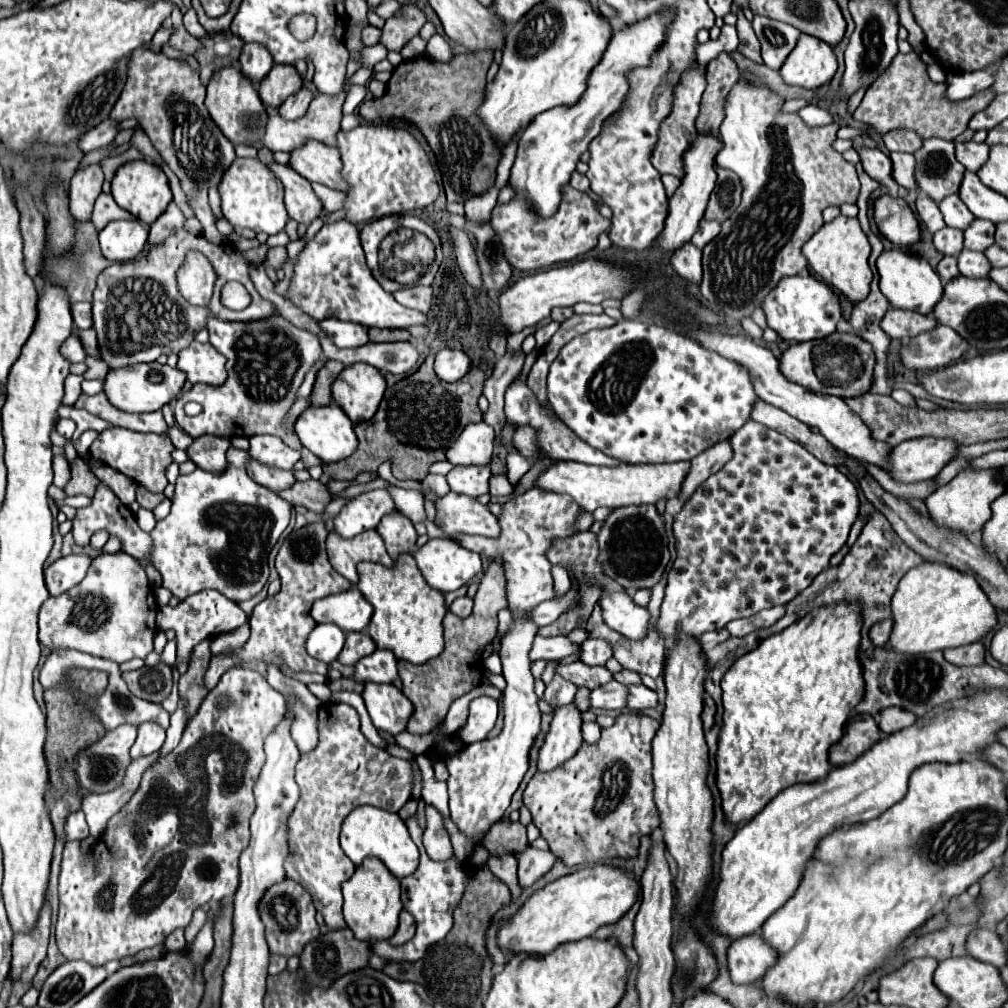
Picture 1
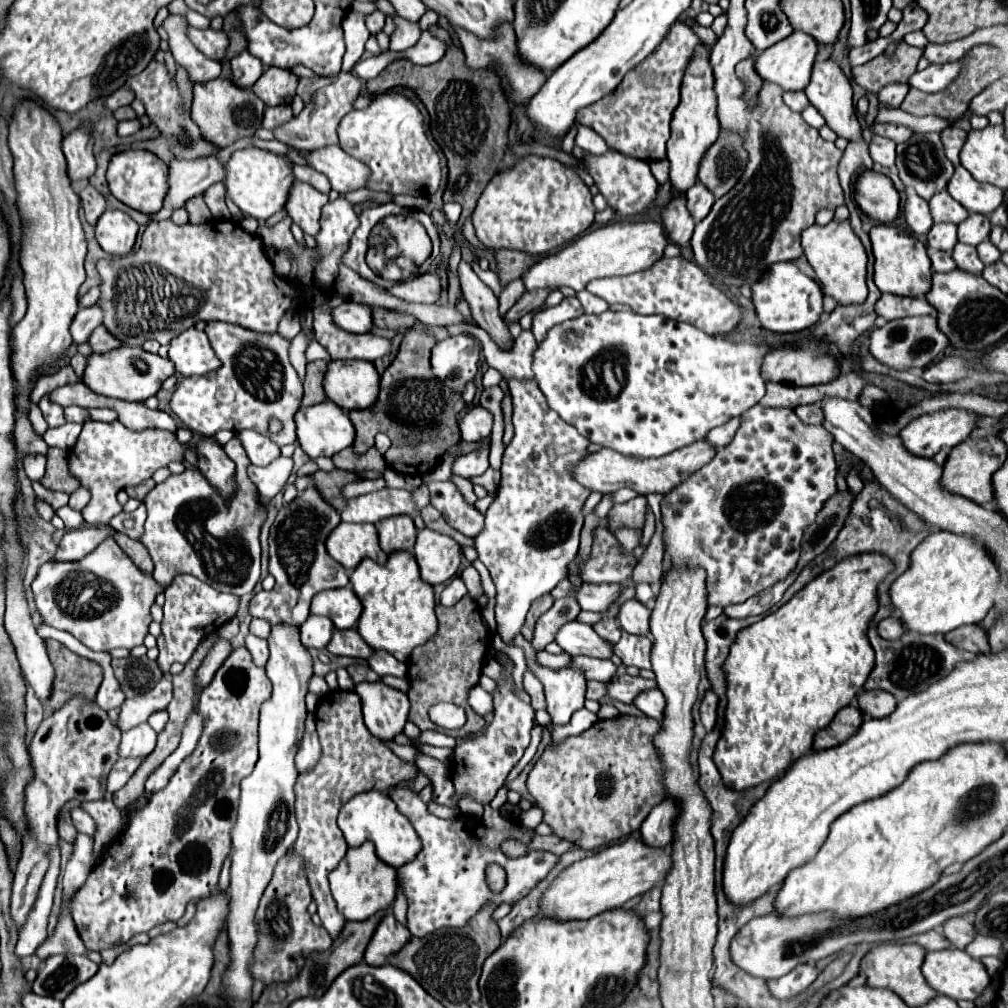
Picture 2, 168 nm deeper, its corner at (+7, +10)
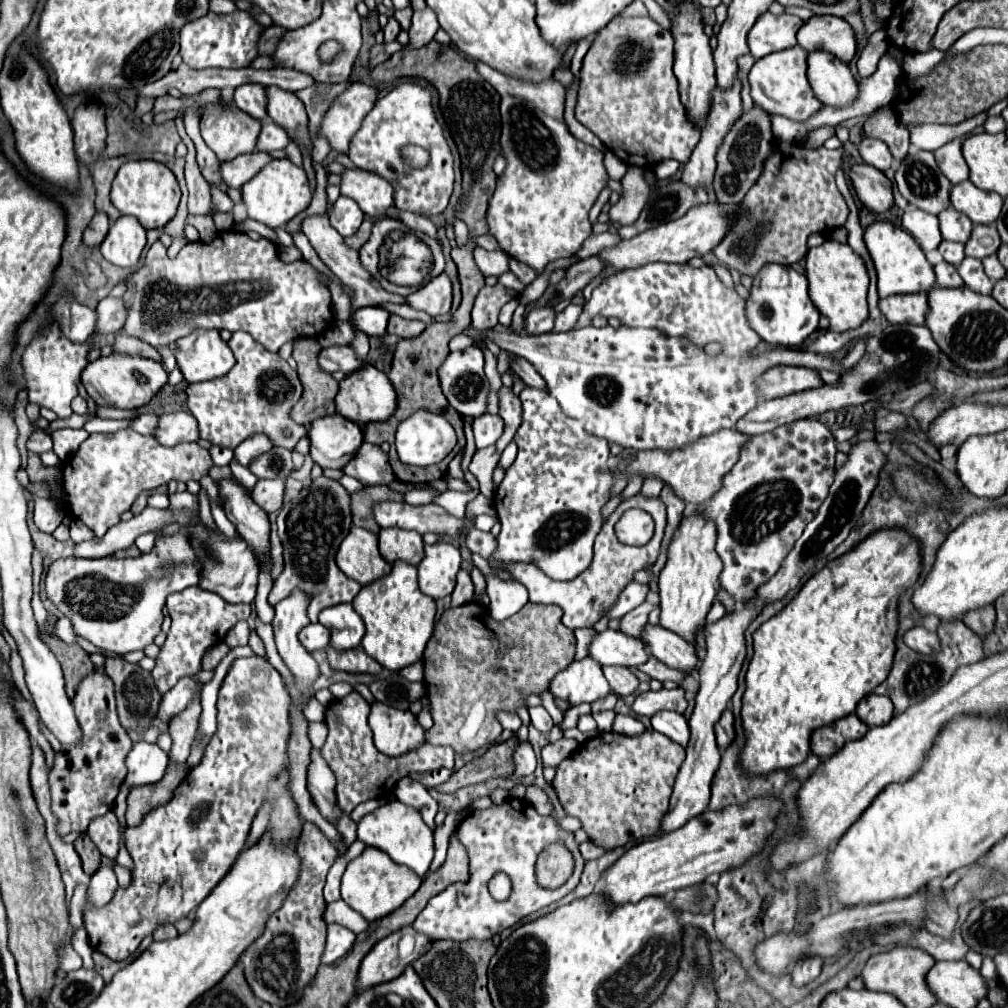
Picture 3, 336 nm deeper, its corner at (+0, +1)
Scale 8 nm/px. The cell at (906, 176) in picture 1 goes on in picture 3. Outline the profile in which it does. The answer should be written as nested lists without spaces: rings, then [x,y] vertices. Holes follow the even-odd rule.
[[[866,137],[860,143],[860,155],[862,155],[864,163],[876,167],[878,171],[888,171],[894,163],[894,157],[892,157],[888,145],[884,145],[878,139],[870,139],[870,137]]]

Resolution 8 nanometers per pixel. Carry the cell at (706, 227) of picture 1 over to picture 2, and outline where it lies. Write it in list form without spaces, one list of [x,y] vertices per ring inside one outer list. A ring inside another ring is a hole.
[[[699,180],[687,190],[687,208],[695,222],[701,222],[709,214],[713,202],[715,202],[715,196]]]

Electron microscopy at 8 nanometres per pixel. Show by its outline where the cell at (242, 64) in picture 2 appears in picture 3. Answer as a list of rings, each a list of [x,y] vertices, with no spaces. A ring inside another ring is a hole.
[[[244,83],[234,91],[234,103],[248,115],[264,121],[266,119],[266,89],[258,83]]]

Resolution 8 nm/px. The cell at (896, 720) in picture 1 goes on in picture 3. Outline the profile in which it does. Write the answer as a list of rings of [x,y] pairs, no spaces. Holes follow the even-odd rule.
[[[870,693],[866,695],[858,707],[856,707],[856,715],[868,725],[868,727],[876,727],[876,725],[884,725],[894,717],[894,705],[888,697],[884,695],[876,695]]]

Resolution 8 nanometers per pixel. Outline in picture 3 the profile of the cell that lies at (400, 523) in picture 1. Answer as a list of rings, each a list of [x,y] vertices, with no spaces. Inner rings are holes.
[[[380,529],[380,553],[388,563],[406,561],[418,565],[424,557],[424,541],[420,533],[404,529]]]

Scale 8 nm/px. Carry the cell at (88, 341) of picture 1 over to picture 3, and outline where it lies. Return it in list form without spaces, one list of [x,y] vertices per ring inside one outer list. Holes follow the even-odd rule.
[[[118,333],[116,335],[114,345],[112,345],[112,351],[114,353],[122,353],[122,355],[140,355],[140,357],[150,357],[150,359],[162,361],[160,359],[160,353],[152,345],[148,347],[144,341],[134,339],[134,337],[126,337],[124,333]]]

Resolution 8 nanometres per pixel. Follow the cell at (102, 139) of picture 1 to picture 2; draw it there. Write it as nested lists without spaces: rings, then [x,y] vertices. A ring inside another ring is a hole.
[[[123,86],[123,88],[119,88],[117,92],[113,92],[113,94],[105,100],[105,106],[107,106],[109,110],[115,112],[119,106],[127,106],[127,104],[131,104],[133,98],[135,98],[133,90],[129,90],[129,86]]]

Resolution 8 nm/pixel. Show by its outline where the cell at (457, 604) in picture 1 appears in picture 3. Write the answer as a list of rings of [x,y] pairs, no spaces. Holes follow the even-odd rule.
[[[460,571],[458,573],[458,583],[456,583],[456,589],[452,593],[452,607],[460,607],[460,605],[466,605],[470,603],[474,597],[474,585],[472,585],[472,579],[466,571]]]

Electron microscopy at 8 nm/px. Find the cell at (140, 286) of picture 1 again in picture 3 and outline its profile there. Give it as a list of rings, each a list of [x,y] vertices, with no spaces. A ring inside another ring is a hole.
[[[222,231],[208,243],[188,243],[174,259],[156,241],[144,265],[126,277],[122,301],[128,309],[122,331],[152,347],[170,345],[194,329],[226,329],[246,331],[276,353],[290,339],[318,337],[334,319],[330,291],[318,283],[318,271],[308,261],[284,263],[272,241],[254,241],[240,231]]]

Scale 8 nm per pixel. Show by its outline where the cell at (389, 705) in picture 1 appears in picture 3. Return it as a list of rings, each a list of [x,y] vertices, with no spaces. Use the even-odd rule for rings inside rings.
[[[380,701],[372,703],[368,723],[374,733],[374,745],[384,755],[404,755],[426,741],[424,729],[418,725],[416,715]]]

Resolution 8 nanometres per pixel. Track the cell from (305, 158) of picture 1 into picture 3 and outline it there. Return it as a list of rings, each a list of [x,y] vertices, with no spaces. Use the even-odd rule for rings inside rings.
[[[344,169],[340,177],[340,193],[354,199],[358,207],[370,217],[384,215],[394,203],[392,185],[376,173],[364,169]]]

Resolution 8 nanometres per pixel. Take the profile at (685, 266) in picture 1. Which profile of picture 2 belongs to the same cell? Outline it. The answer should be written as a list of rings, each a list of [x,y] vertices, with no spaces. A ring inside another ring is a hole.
[[[685,194],[683,196],[671,196],[669,202],[665,204],[663,212],[661,212],[661,220],[669,232],[669,238],[671,242],[679,244],[681,248],[687,248],[689,246],[689,240],[693,236],[693,228],[695,228],[695,222],[687,210],[687,198]]]

